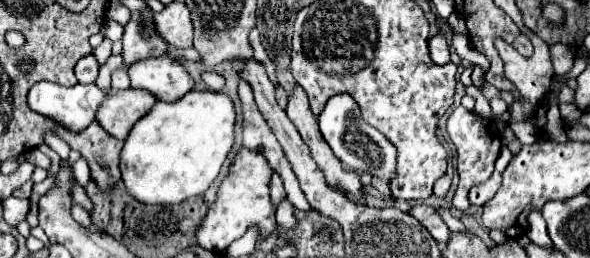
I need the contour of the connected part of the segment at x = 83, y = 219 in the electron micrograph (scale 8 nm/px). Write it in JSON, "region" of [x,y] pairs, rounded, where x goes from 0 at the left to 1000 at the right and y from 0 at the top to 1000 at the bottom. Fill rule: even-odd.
{"region":[[[125,787],[125,795],[122,795],[122,841],[125,841],[136,872],[153,880],[153,826],[149,826],[139,795],[132,795],[132,787]]]}

